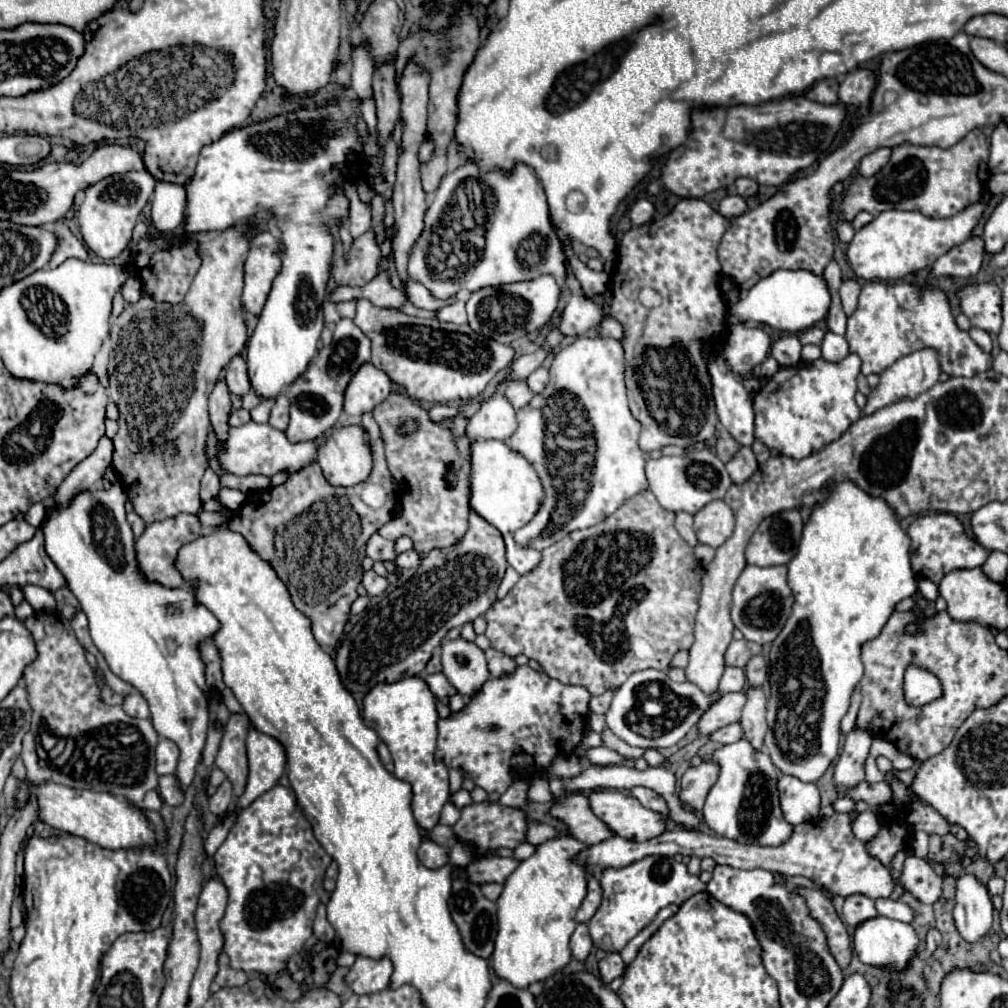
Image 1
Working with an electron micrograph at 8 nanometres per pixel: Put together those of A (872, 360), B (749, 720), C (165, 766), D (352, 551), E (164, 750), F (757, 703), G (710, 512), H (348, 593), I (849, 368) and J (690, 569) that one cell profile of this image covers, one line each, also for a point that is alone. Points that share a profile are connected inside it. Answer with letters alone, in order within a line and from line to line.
A
B F
C E
D H
G
I
J

